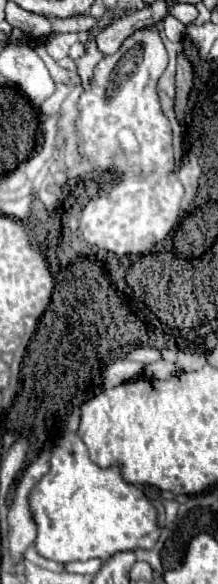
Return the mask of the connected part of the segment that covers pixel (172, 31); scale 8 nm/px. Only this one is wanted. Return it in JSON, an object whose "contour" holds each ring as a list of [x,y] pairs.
{"contour":[[[167,16],[164,20],[166,36],[172,42],[179,42],[184,38],[186,27],[173,16]]]}

